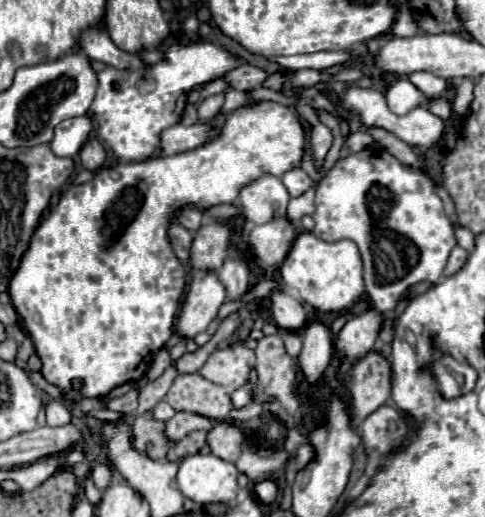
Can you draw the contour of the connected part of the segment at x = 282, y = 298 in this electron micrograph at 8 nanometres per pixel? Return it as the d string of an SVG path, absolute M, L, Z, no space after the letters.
M277 289L271 291L269 297L271 297L271 315L281 329L301 329L307 323L307 313L293 295Z

